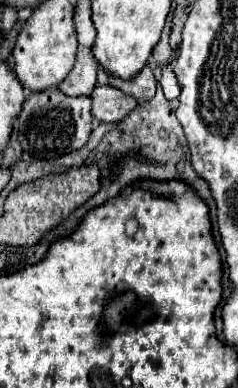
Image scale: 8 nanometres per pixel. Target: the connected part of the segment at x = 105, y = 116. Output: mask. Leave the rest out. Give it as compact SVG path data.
M96 85L90 99L92 117L100 123L118 123L138 105L136 99L124 95L120 89L110 85Z

